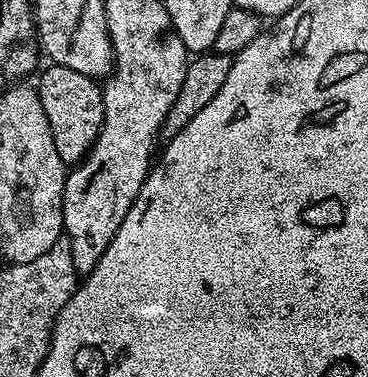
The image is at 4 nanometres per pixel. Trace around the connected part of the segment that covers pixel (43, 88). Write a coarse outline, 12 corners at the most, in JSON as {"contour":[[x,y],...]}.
{"contour":[[54,63],[35,87],[55,150],[76,166],[105,117],[94,77]]}

